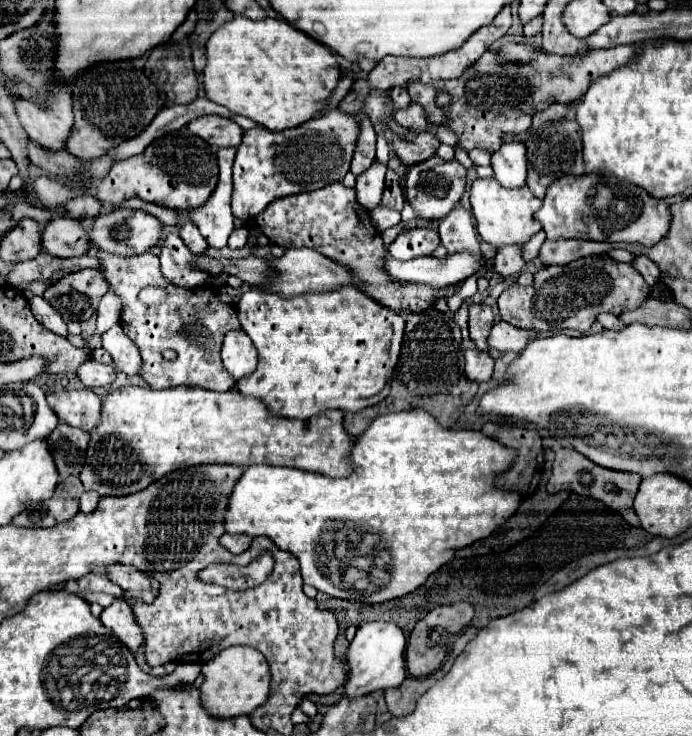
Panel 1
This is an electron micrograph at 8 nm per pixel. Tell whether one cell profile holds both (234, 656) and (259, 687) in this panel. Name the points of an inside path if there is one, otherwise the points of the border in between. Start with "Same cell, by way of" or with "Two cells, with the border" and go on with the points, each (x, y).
Same cell, by way of (243, 677)

